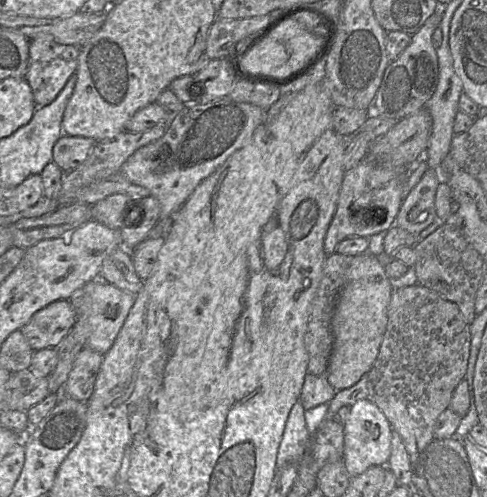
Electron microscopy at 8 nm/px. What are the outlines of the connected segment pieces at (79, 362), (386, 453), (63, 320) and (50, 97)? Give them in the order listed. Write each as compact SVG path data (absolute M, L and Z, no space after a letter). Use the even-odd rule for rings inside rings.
M88 347L77 355L72 370L61 389L61 395L87 402L91 397L104 354Z
M363 398L352 406L343 423L343 460L350 477L357 476L371 466L387 465L391 454L392 428L384 413L370 400Z
M57 300L33 314L20 331L34 352L56 348L73 329L77 313L69 300Z
M38 34L30 40L29 65L25 79L29 83L38 107L44 107L55 100L68 79L76 73L79 47L57 43L52 35Z

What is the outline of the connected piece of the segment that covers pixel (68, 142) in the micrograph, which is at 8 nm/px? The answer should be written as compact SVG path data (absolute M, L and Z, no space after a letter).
M63 135L57 140L52 150L54 162L64 174L80 166L92 151L95 140L82 136Z

